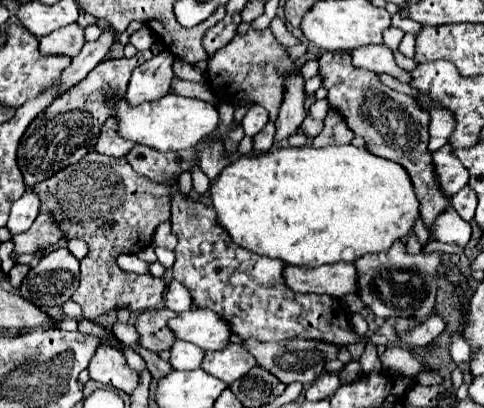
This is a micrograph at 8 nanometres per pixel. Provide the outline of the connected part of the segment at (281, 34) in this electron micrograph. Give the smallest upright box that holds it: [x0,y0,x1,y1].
[269,18,299,46]

